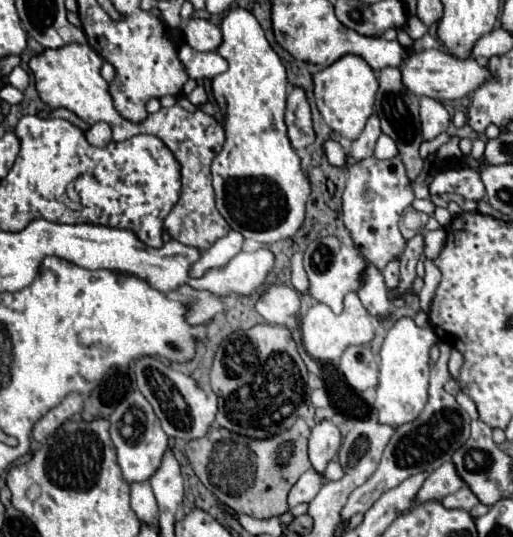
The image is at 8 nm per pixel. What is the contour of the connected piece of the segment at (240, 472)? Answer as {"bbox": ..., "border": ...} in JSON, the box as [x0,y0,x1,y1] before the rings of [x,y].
{"bbox":[185,418,311,520],"border":[[[299,418],[291,430],[283,430],[283,434],[263,440],[249,440],[239,434],[231,434],[221,426],[211,426],[203,438],[187,444],[185,454],[199,480],[221,504],[231,508],[235,514],[267,520],[271,516],[283,516],[289,512],[287,496],[301,474],[311,468],[307,458],[307,436],[309,426],[303,418]]]}

